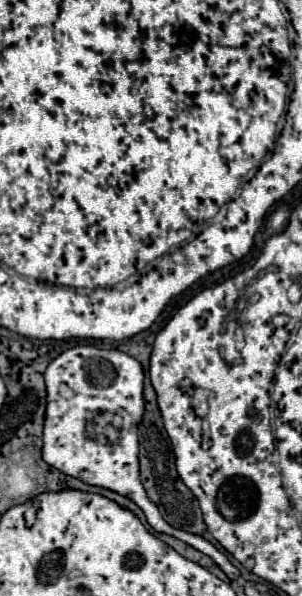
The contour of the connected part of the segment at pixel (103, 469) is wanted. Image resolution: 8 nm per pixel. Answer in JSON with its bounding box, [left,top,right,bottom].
[43,423,209,553]

